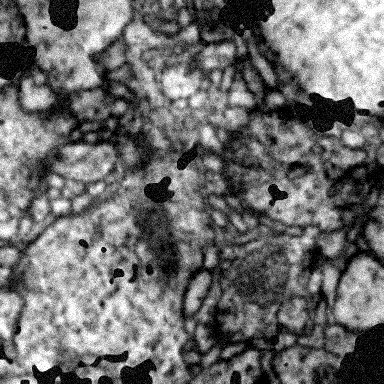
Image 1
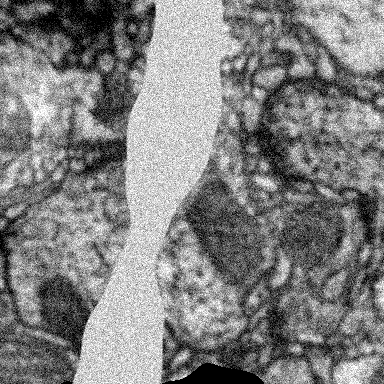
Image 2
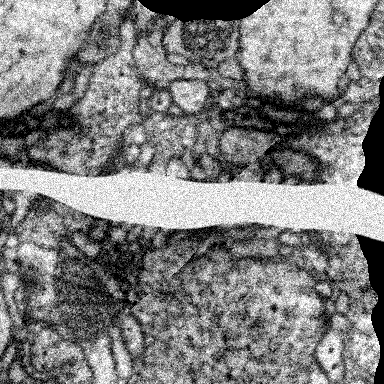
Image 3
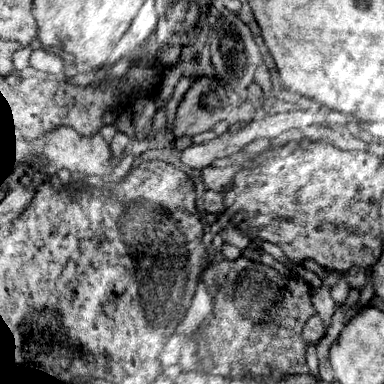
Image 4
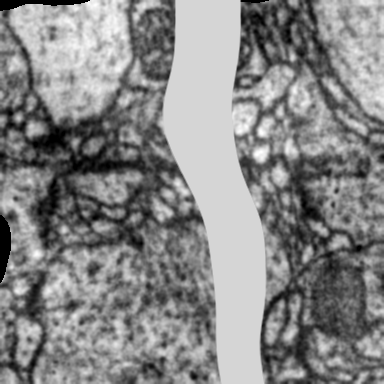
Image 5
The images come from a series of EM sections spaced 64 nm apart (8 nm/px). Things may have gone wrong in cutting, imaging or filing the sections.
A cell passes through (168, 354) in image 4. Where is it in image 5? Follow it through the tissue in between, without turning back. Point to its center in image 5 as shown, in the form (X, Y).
(279, 312)

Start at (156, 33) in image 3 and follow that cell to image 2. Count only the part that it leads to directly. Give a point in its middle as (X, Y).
(257, 17)

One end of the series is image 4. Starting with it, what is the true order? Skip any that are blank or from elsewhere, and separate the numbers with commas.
4, 2, 1, 5, 3

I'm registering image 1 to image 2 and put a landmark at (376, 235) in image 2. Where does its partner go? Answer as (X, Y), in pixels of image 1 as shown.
(319, 272)

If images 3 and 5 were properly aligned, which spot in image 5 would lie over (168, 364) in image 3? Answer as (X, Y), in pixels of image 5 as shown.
(193, 344)

